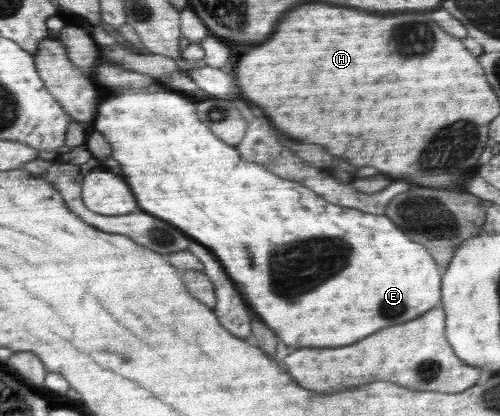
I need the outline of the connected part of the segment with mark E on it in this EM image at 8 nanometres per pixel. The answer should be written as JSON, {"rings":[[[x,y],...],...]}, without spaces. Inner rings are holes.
{"rings":[[[152,84],[148,87],[133,90],[130,88],[118,88],[103,93],[97,105],[97,115],[93,121],[92,130],[101,133],[110,144],[112,159],[120,163],[120,173],[130,175],[126,177],[126,183],[130,185],[137,204],[144,212],[160,217],[160,220],[179,228],[187,237],[200,245],[208,248],[215,255],[216,259],[222,264],[228,277],[236,285],[243,287],[243,299],[257,313],[261,321],[268,326],[277,337],[290,348],[337,348],[350,345],[360,341],[362,337],[370,335],[372,331],[390,327],[390,325],[400,325],[416,319],[419,315],[437,307],[443,307],[441,302],[441,279],[440,267],[430,255],[430,252],[423,246],[414,243],[404,235],[402,229],[398,229],[385,214],[374,215],[359,209],[342,207],[326,201],[318,196],[308,187],[282,179],[274,173],[266,170],[262,165],[256,163],[246,163],[242,160],[239,151],[235,146],[228,145],[215,133],[210,131],[208,125],[202,125],[196,111],[196,102],[190,96],[182,94],[165,87],[162,84]],[[310,241],[314,241],[314,253],[308,255]]]}

